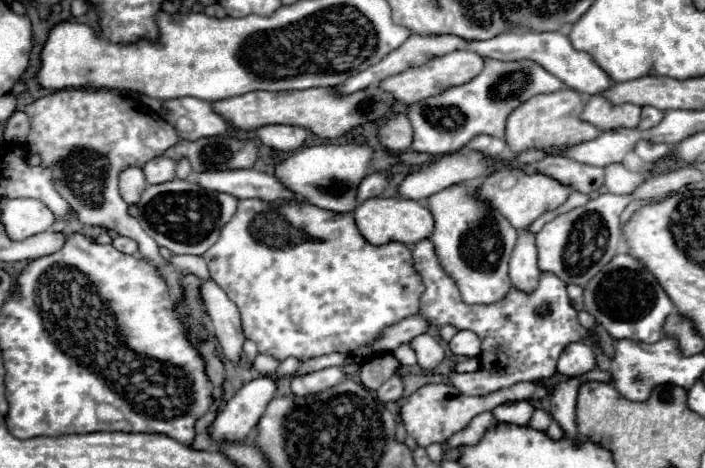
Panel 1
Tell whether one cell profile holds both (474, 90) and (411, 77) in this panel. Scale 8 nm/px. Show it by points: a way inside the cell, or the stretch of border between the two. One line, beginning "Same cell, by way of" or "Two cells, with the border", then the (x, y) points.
Two cells, with the border (422, 100), (429, 98), (431, 95), (441, 94), (446, 88), (469, 82), (479, 72)

